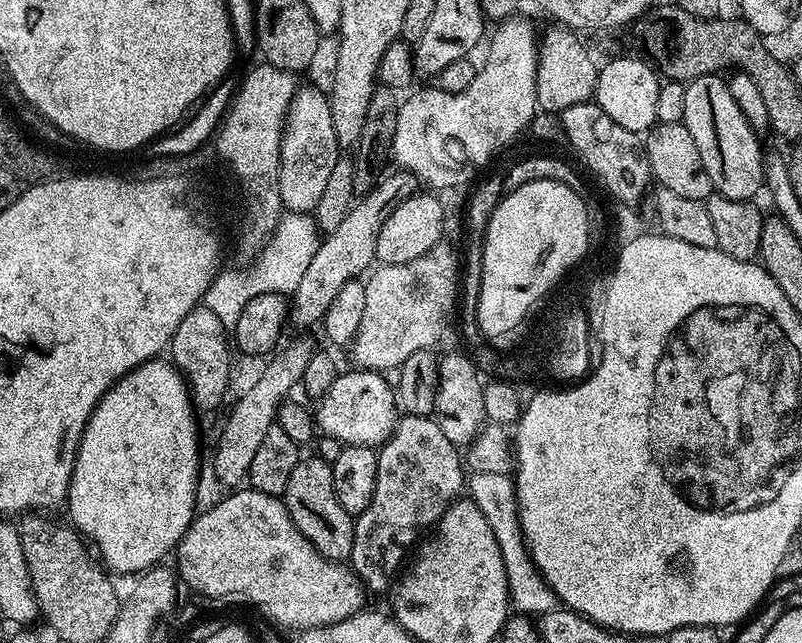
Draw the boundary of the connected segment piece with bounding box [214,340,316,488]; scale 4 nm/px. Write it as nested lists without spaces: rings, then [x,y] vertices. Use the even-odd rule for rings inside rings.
[[[296,340],[281,350],[266,362],[269,363],[257,382],[237,400],[224,424],[224,439],[214,456],[214,472],[228,488],[239,487],[247,479],[251,459],[263,435],[275,425],[278,409],[289,397],[289,391],[303,381],[306,365],[316,351],[316,346],[308,340]]]

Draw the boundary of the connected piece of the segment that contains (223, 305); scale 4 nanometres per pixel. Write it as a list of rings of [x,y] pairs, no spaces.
[[[288,212],[281,215],[276,223],[276,229],[268,237],[268,243],[260,249],[258,255],[251,261],[252,269],[249,272],[227,272],[221,270],[216,273],[214,282],[206,290],[203,298],[210,310],[218,317],[218,322],[226,329],[235,329],[238,318],[250,302],[250,298],[258,298],[258,294],[291,294],[298,282],[302,282],[310,261],[318,250],[322,239],[322,233],[316,227],[315,219],[311,215],[302,212]]]

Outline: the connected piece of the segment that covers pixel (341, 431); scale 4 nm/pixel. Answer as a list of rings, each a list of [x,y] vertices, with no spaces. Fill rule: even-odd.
[[[351,370],[352,372],[341,371],[337,375],[334,386],[326,390],[326,394],[319,397],[317,408],[314,408],[315,427],[325,436],[333,436],[340,440],[341,445],[366,446],[367,448],[379,449],[392,437],[392,431],[396,428],[398,419],[398,405],[396,393],[387,375],[376,370]]]

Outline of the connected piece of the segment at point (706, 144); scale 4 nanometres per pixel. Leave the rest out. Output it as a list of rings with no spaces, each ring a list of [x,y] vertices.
[[[719,75],[700,76],[696,80],[689,80],[686,84],[686,114],[683,124],[686,130],[694,138],[698,146],[698,154],[702,154],[702,166],[706,166],[706,174],[710,174],[710,182],[713,189],[719,195],[731,200],[751,201],[756,191],[761,191],[765,183],[764,178],[764,156],[765,151],[761,148],[761,140],[758,134],[753,131],[750,122],[742,110],[738,110],[738,102],[734,102],[734,94],[730,94],[727,83]]]

